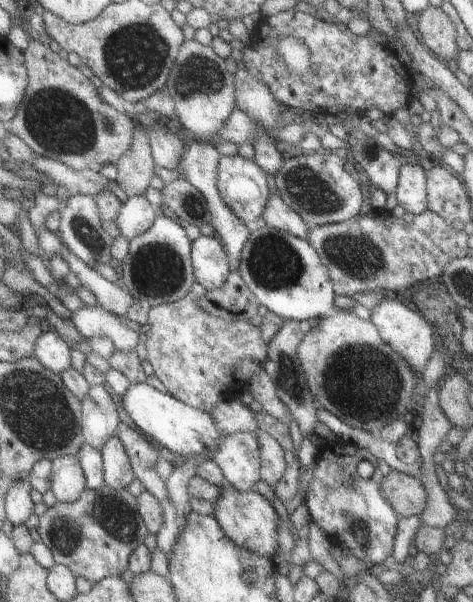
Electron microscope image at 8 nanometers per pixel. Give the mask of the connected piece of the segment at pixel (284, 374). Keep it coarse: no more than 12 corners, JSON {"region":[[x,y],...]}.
{"region":[[321,317],[285,320],[268,343],[267,375],[305,437],[321,421],[297,347]]}

